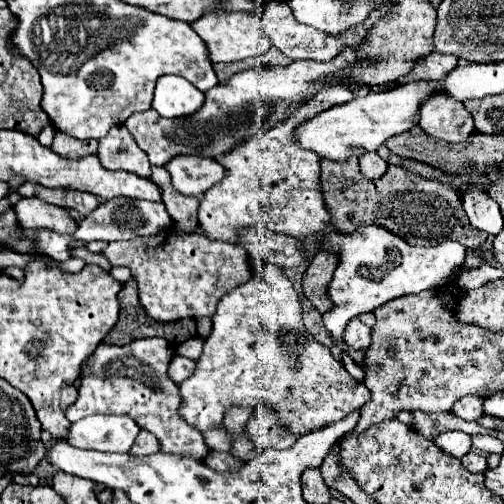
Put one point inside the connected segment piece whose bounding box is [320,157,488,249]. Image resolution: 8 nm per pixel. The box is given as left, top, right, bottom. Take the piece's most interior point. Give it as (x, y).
(402, 202)

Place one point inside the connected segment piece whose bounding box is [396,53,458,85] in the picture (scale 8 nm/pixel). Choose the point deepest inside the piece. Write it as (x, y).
(435, 66)

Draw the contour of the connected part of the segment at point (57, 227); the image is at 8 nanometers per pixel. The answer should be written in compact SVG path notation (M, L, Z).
M38 197L20 199L14 205L14 211L16 211L18 221L24 229L48 227L48 229L58 231L58 233L72 233L74 231L74 219L68 215L66 209L44 203Z

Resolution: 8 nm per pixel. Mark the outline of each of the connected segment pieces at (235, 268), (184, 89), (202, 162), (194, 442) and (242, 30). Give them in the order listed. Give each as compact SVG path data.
M174 229L132 241L114 241L102 251L114 267L128 267L138 283L138 297L154 321L172 323L180 319L212 317L224 293L254 277L250 255L236 243L212 241L206 235L180 235Z
M162 75L156 81L152 109L166 119L194 115L204 105L204 93L178 75Z
M178 155L166 163L172 175L172 185L182 195L204 195L214 183L224 177L224 167L216 159L198 155Z
M138 339L130 345L106 345L102 343L82 365L80 371L80 395L78 401L68 407L66 417L74 423L88 415L130 415L140 429L150 431L160 441L160 451L174 455L192 455L192 459L204 461L208 447L198 429L190 427L176 415L180 405L178 385L168 379L168 363L174 349L166 339Z
M208 13L202 19L194 21L192 27L208 45L212 63L218 61L232 63L232 61L242 61L246 57L258 57L272 47L272 43L268 41L266 33L260 27L260 15L254 13Z

